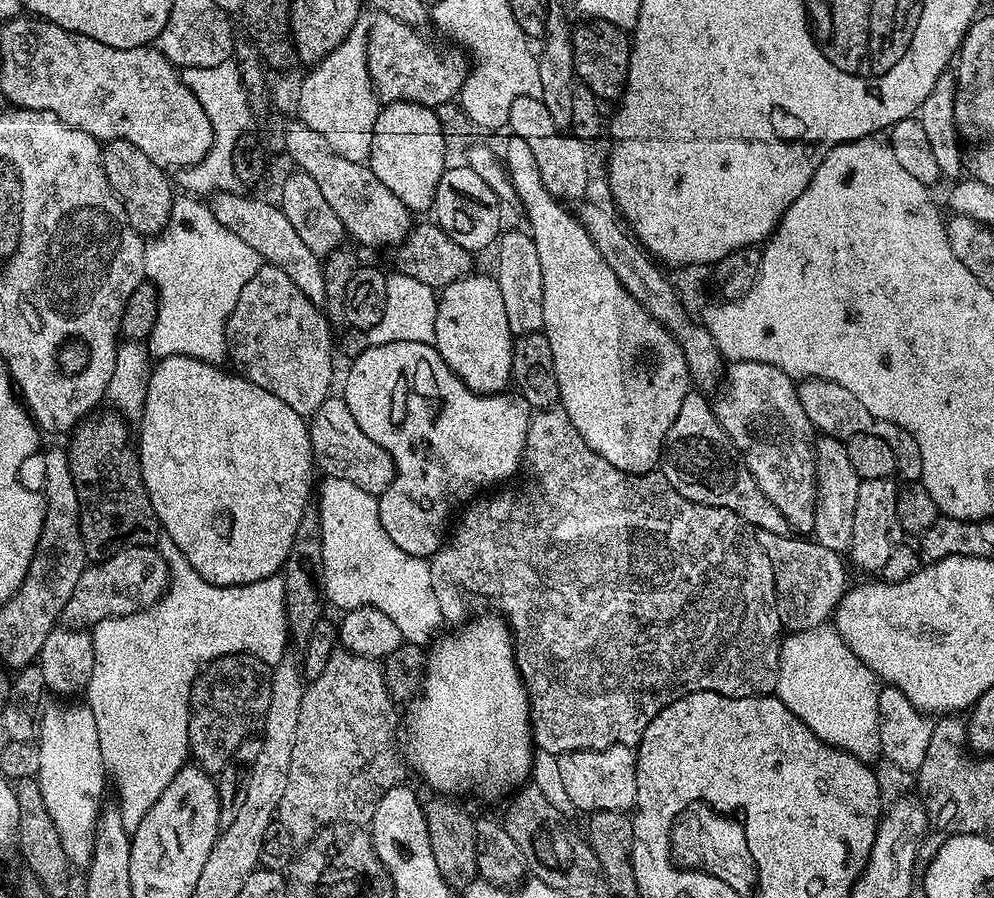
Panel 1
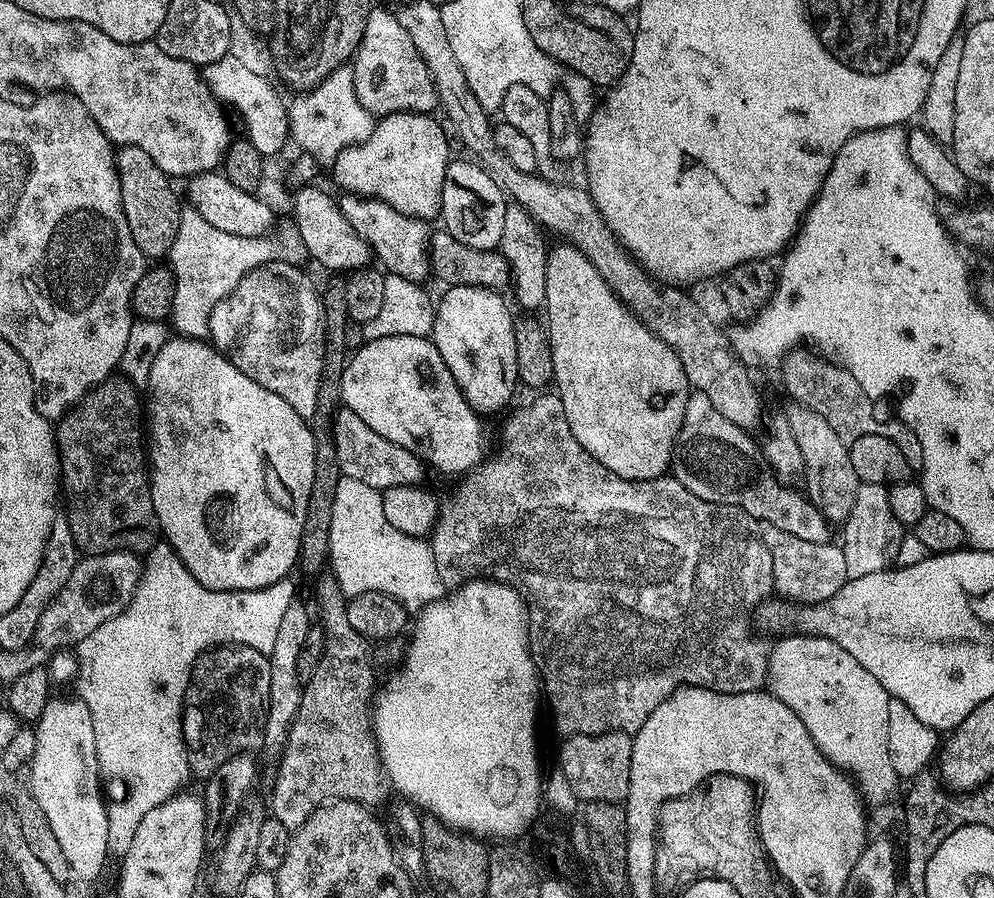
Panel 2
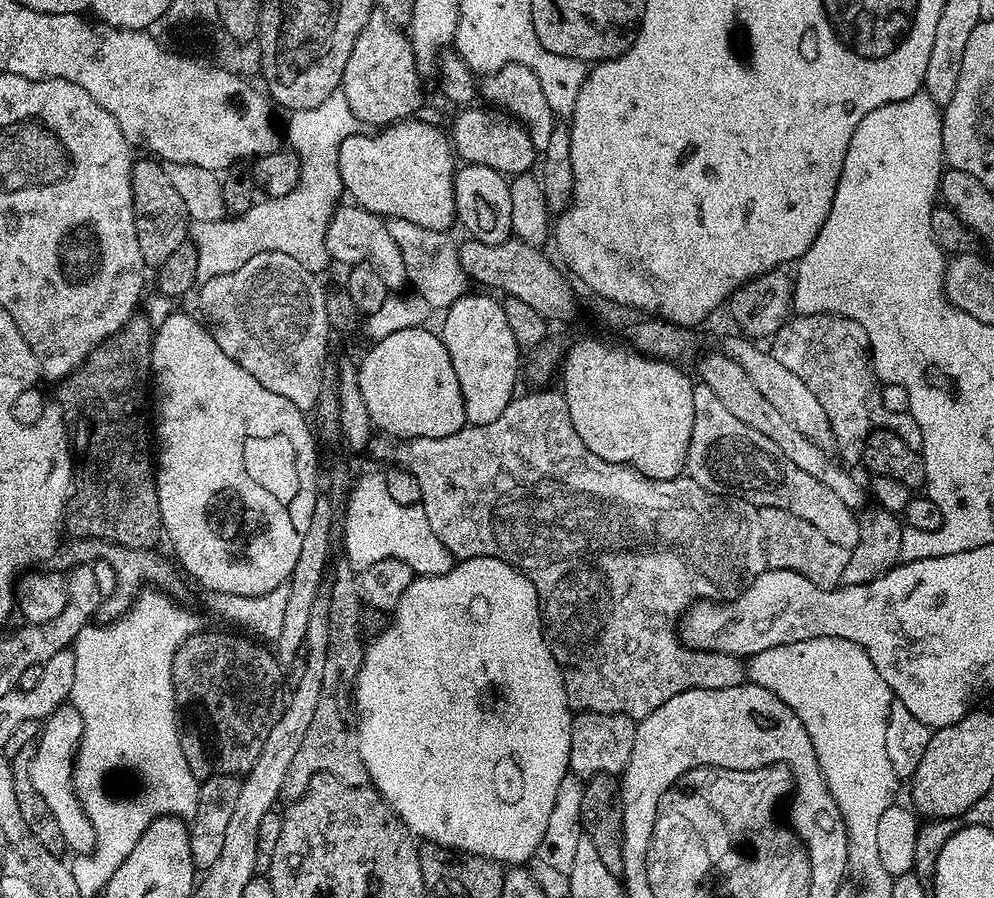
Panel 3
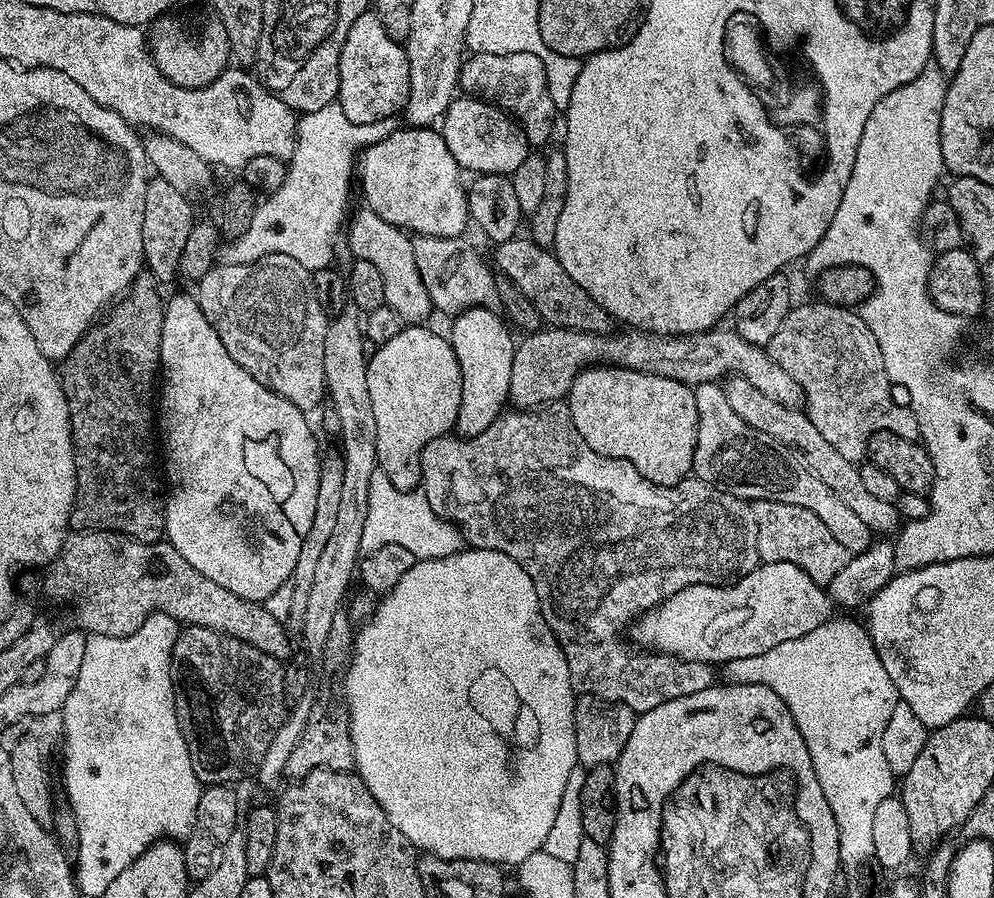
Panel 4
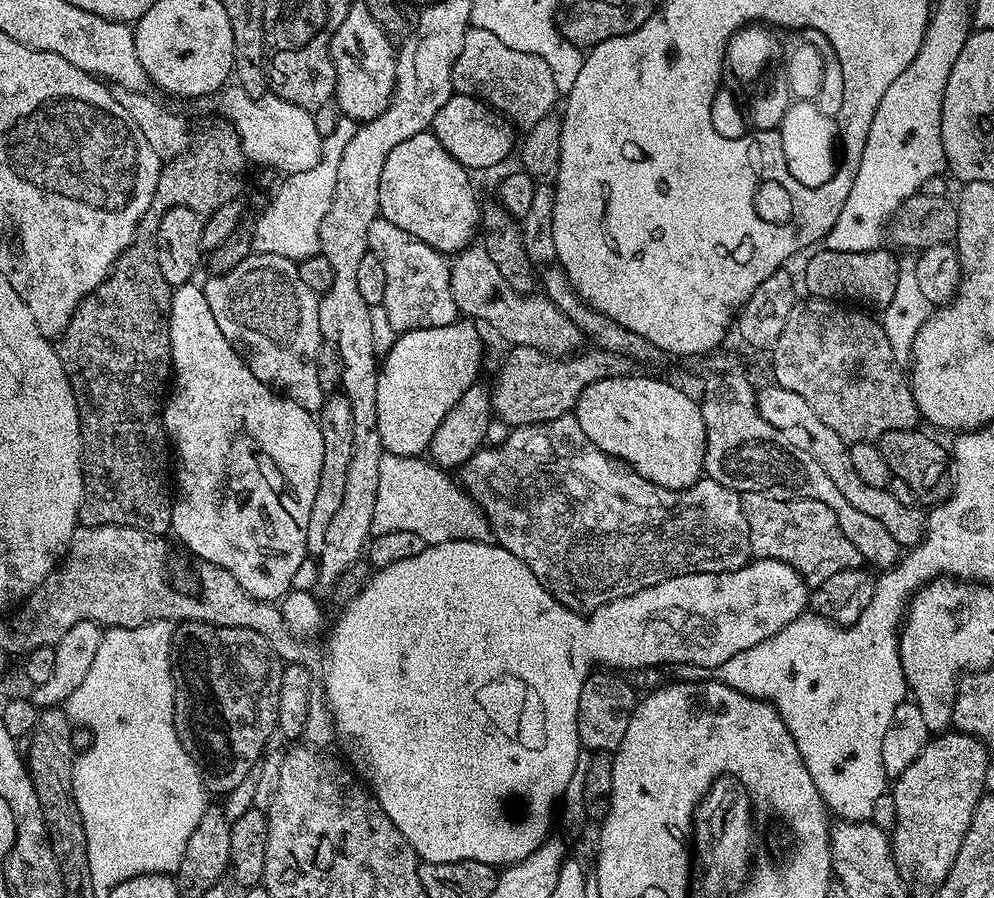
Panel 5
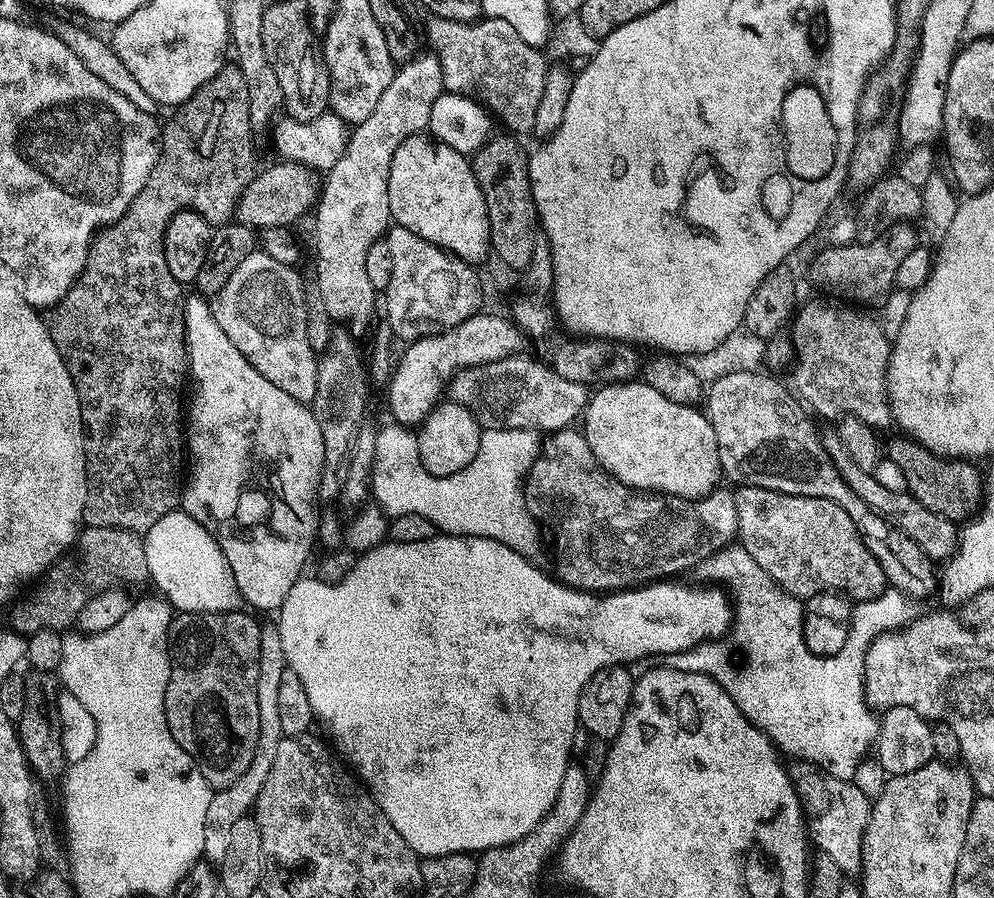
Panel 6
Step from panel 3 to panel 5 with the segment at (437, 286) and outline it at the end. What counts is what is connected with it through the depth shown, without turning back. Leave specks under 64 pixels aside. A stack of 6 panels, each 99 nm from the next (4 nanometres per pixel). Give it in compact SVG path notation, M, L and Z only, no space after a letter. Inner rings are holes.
M469 246L463 252L455 253L450 271L457 313L473 322L485 320L508 346L533 348L553 358L568 358L582 344L578 326L574 326L574 322L570 322L570 318L566 318L554 302L543 294L525 294L514 290L514 286L498 274L498 266L494 266L484 247Z

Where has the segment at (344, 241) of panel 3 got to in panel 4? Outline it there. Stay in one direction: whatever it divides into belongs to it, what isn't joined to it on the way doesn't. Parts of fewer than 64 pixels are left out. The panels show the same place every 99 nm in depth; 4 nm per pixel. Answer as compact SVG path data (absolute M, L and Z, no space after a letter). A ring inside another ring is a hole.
M360 206L354 212L346 224L348 246L353 252L351 255L357 260L374 262L378 274L382 274L382 286L386 286L384 303L404 319L405 325L423 325L427 321L424 319L433 315L434 309L430 294L426 294L426 286L422 286L422 278L414 262L413 237L405 229L396 228L390 222L378 218L378 214L374 214L366 206Z

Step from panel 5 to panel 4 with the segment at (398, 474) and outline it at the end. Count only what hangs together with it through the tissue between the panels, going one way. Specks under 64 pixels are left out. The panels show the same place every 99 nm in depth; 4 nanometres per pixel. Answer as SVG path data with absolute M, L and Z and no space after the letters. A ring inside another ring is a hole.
M377 470L370 478L370 498L366 506L366 526L362 526L360 550L367 554L387 544L406 546L406 550L410 550L410 554L414 554L417 560L433 560L446 558L463 549L466 541L463 532L451 519L445 518L430 506L423 491L394 490L390 478Z

